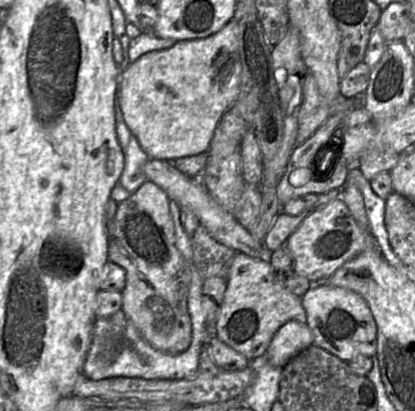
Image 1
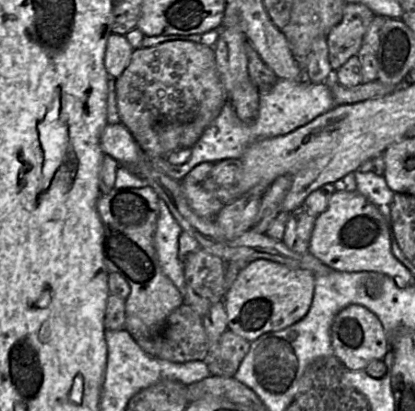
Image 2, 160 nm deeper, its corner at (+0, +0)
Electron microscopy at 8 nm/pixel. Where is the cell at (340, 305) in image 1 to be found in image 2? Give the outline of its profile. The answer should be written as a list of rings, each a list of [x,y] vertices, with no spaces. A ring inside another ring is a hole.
[[[351,304],[341,310],[331,325],[334,355],[350,370],[365,370],[373,360],[383,360],[390,349],[390,339],[379,318],[366,307]]]

